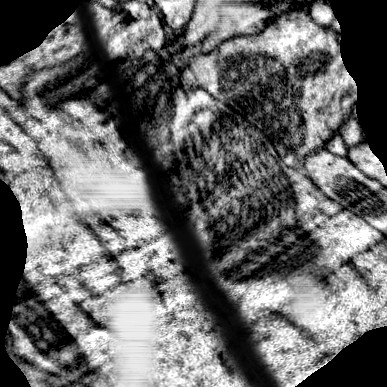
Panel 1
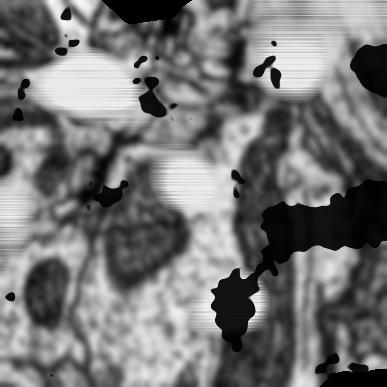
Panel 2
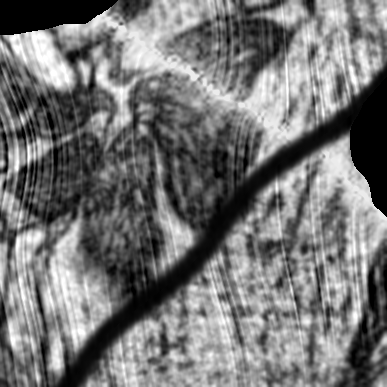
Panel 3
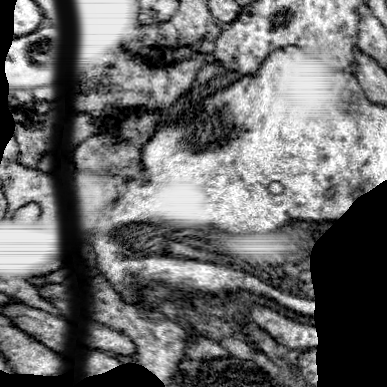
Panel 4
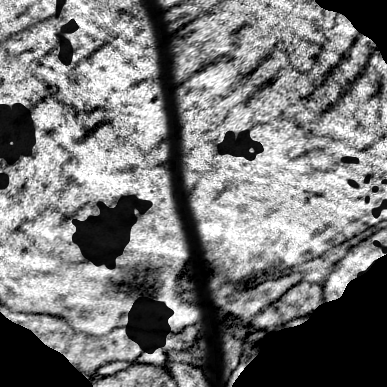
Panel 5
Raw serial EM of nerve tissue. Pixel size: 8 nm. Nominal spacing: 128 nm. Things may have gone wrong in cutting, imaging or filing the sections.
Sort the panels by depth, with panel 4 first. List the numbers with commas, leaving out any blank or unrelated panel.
4, 2, 1, 3, 5

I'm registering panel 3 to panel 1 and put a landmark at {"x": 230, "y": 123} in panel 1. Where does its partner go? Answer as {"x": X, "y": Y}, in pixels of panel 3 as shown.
{"x": 109, "y": 172}

